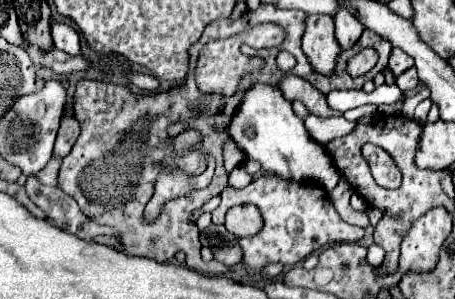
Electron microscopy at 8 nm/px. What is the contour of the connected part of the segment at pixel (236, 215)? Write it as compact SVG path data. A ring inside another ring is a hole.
M254 204L234 206L226 214L226 228L228 228L228 232L232 232L238 238L258 234L262 230L262 224L264 224L262 214L258 212L258 208Z

